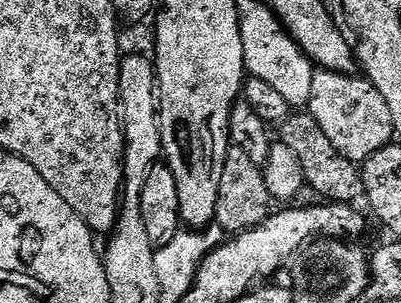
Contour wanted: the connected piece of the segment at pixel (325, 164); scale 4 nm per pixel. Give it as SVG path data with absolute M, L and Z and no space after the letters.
M291 113L287 119L280 124L280 142L288 145L292 153L300 160L304 169L306 187L314 190L318 197L332 203L357 204L365 196L364 181L359 164L345 159L340 153L336 153L332 141L324 134L324 129L316 125L316 121L308 113Z

